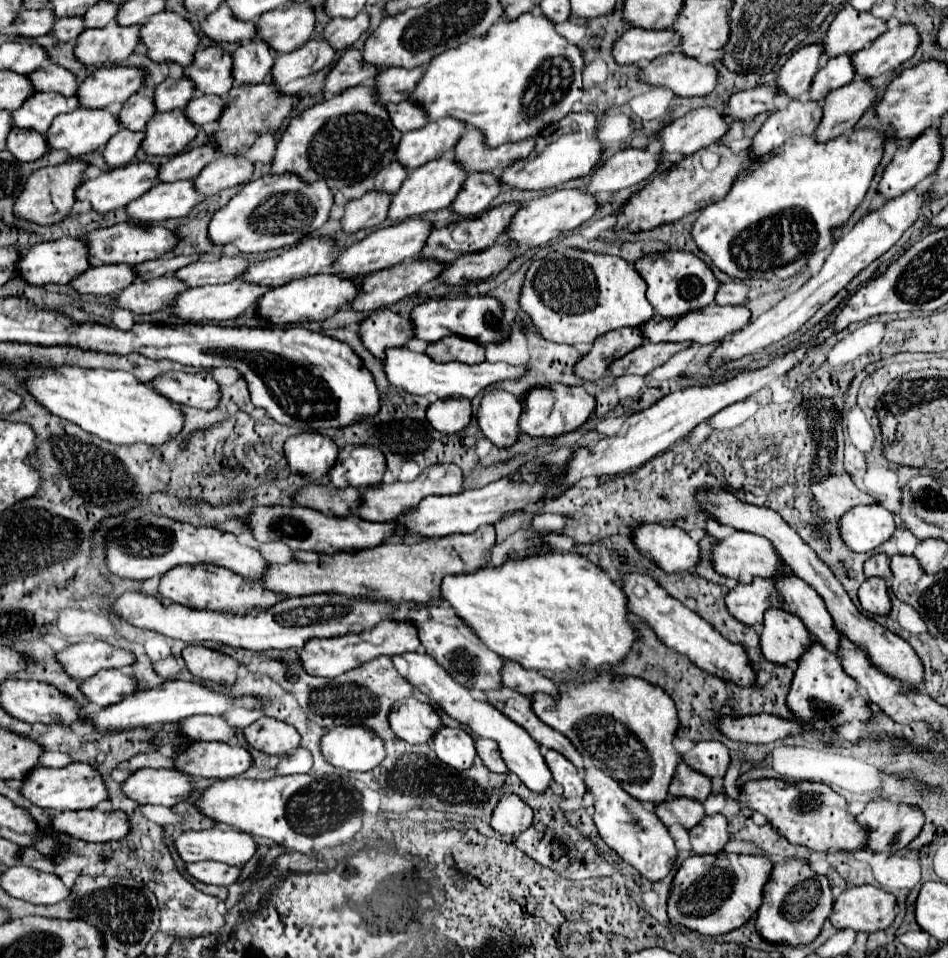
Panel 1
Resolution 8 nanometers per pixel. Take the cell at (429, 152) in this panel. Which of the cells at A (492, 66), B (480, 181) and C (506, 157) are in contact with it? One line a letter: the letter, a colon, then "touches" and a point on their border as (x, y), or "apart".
A: touches (450, 118)
B: apart
C: touches (455, 142)

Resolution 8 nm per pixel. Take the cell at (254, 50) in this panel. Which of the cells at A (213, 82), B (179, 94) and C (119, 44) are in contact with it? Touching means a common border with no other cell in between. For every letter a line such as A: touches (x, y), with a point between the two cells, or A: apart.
A: touches (230, 69)
B: apart
C: apart

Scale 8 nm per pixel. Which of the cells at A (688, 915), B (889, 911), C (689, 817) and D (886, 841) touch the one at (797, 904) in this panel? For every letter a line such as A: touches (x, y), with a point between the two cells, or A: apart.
A: touches (762, 890)
B: touches (831, 907)
C: apart
D: apart

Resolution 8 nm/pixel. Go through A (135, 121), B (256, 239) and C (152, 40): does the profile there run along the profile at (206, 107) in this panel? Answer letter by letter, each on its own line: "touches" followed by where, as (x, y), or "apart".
A: apart
B: apart
C: apart

